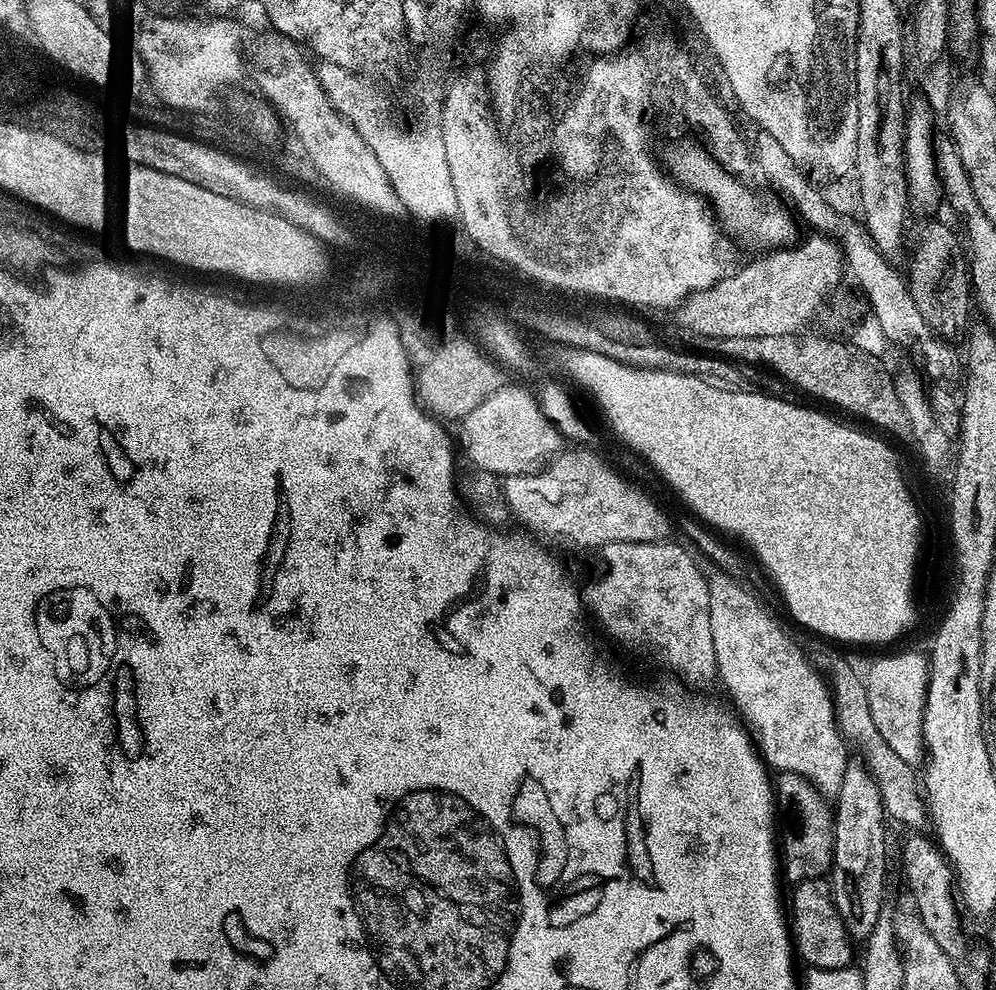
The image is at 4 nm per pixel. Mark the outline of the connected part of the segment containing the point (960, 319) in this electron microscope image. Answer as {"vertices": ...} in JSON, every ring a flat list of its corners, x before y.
{"vertices":[[924,218,916,228,916,249,906,270,906,281,914,305,921,311,926,326,933,337,953,338,965,331,964,323,968,316,964,311,973,305,974,297,970,291,968,266,962,251,962,240,940,220]]}

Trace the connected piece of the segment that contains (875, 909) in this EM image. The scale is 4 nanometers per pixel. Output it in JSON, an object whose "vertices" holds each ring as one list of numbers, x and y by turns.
{"vertices":[[849,763,842,786,834,798,830,883,834,906,844,919,848,935,856,942,867,941,882,918,884,874,888,870,888,840,884,837,884,822,886,815,882,796,874,777,863,763]]}

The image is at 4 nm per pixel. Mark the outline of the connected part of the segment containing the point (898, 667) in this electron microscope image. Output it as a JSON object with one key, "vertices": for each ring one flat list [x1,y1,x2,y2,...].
{"vertices":[[900,652,897,656,884,656,876,660,866,673,866,685,869,696,870,714,878,733,886,740,886,744,902,758,903,762,913,766,925,759,924,703,928,697,928,665,929,657,920,652]]}

